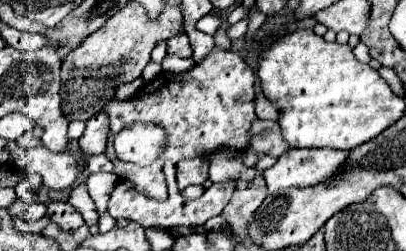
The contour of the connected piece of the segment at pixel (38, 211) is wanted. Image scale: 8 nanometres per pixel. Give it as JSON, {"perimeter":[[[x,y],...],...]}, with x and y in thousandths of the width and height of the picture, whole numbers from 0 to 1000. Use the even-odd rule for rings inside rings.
{"perimeter":[[[76,809],[71,817],[71,833],[67,833],[67,857],[62,857],[62,880],[71,880],[71,888],[86,888],[86,880],[96,880],[106,857],[111,857],[111,817],[106,809]]]}

